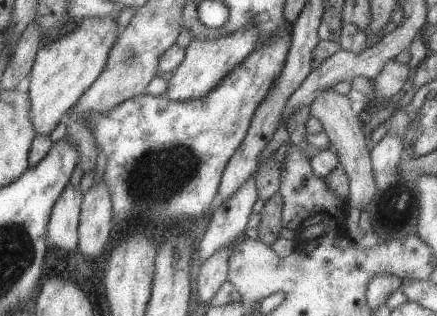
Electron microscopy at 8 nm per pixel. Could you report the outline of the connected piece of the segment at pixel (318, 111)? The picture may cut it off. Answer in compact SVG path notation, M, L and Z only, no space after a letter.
M331 89L319 93L309 107L310 116L315 117L321 123L322 131L329 138L328 147L336 153L339 164L344 168L348 180L348 196L346 199L348 208L365 211L375 189L369 155L370 145L366 144L365 135L361 131L362 116L357 117L353 113L351 101L347 99L345 94L335 94Z

